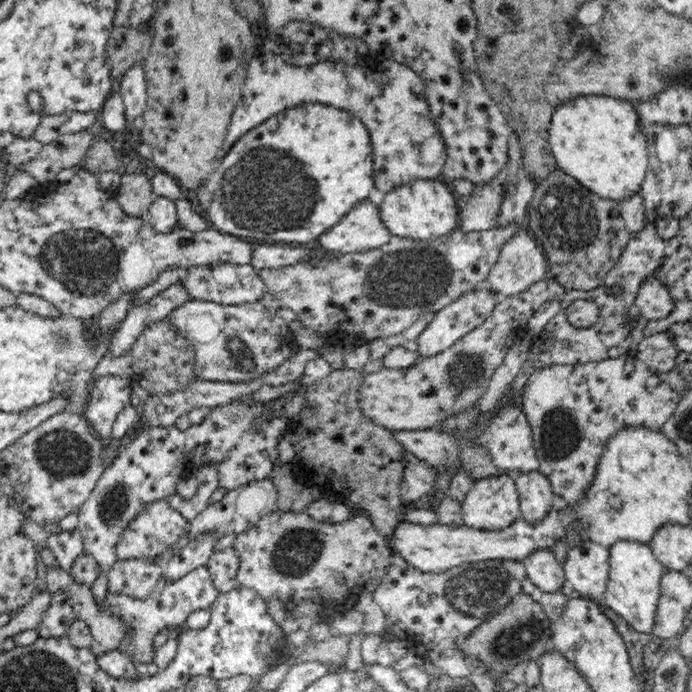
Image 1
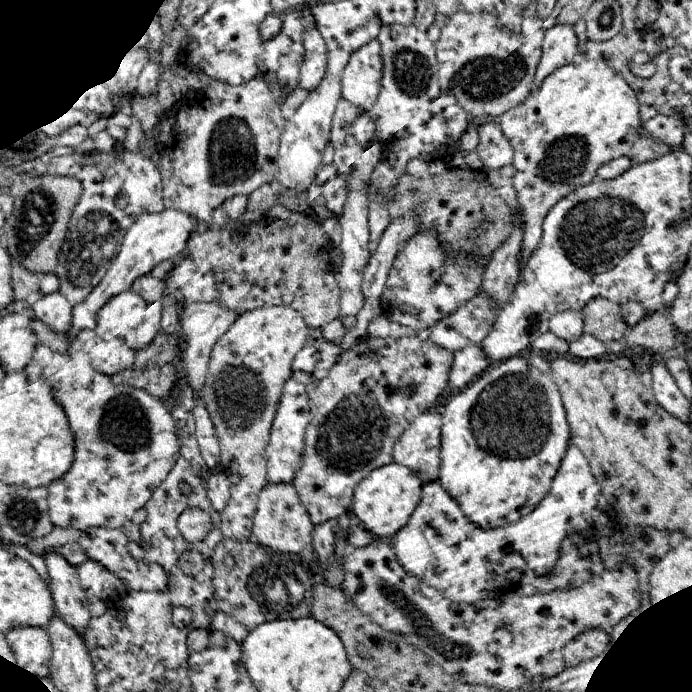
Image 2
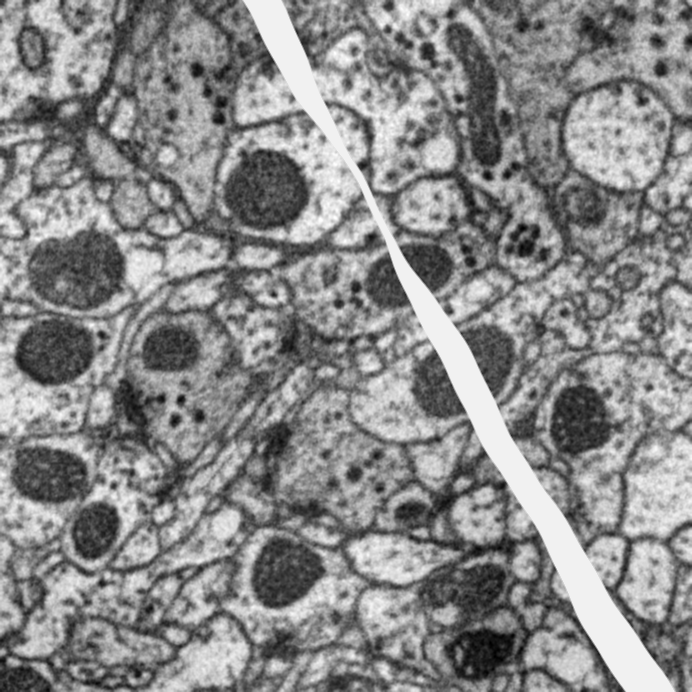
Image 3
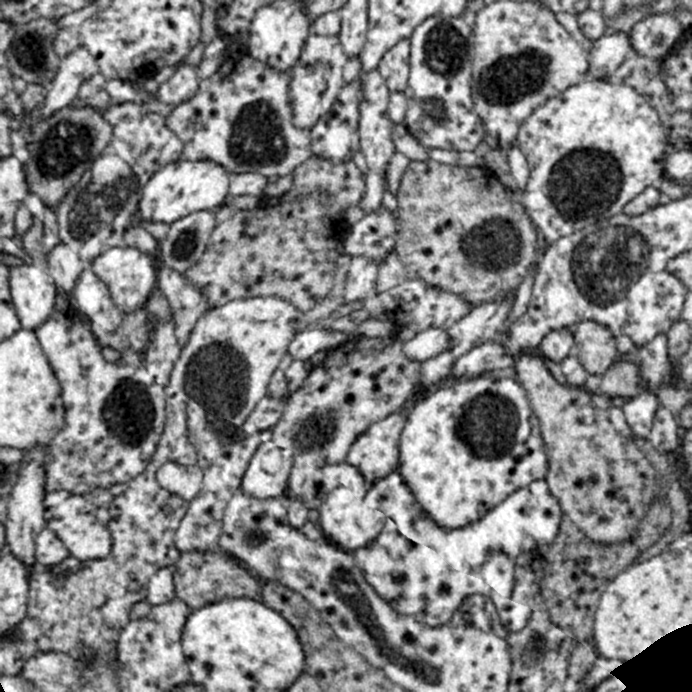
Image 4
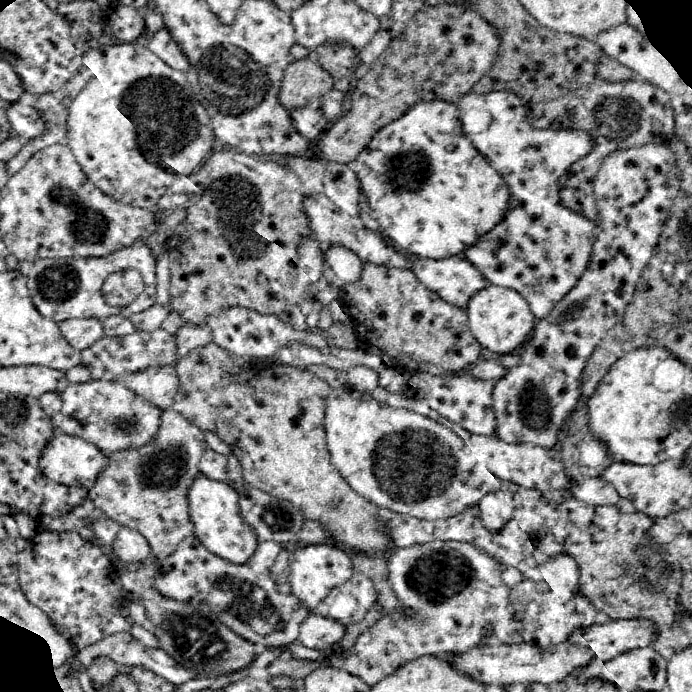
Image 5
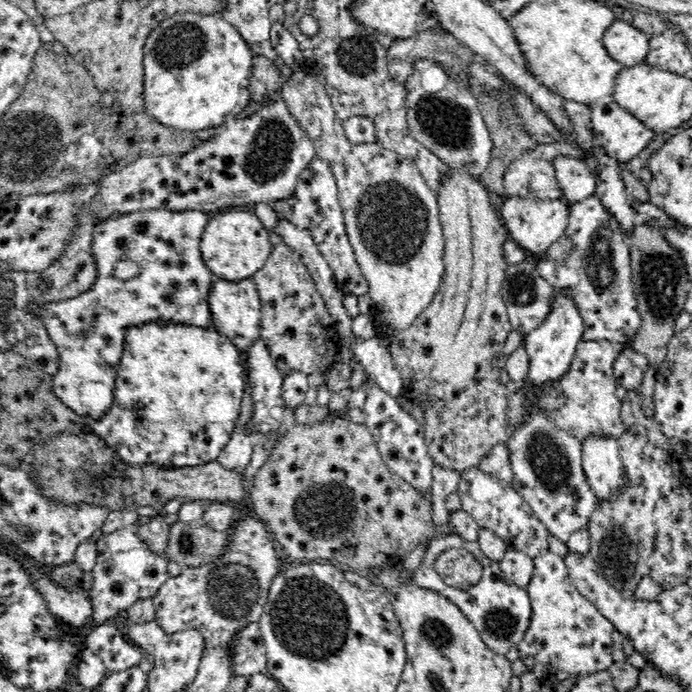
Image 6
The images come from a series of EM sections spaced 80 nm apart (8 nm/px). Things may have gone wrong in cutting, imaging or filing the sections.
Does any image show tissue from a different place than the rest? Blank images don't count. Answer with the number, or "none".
none

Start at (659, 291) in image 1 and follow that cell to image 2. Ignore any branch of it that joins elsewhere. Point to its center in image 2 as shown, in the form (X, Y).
(106, 546)

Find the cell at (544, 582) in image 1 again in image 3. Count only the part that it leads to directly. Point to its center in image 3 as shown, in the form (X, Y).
(526, 559)

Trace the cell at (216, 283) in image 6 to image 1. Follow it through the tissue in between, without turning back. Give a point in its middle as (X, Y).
(362, 231)

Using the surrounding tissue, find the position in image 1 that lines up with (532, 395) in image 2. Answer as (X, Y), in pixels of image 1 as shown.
(232, 193)

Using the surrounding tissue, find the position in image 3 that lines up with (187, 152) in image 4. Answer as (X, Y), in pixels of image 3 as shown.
(360, 592)

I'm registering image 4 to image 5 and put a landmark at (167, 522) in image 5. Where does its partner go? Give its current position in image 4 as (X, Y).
(198, 131)

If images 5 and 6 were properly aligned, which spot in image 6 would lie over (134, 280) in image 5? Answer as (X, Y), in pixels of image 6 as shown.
(445, 562)

